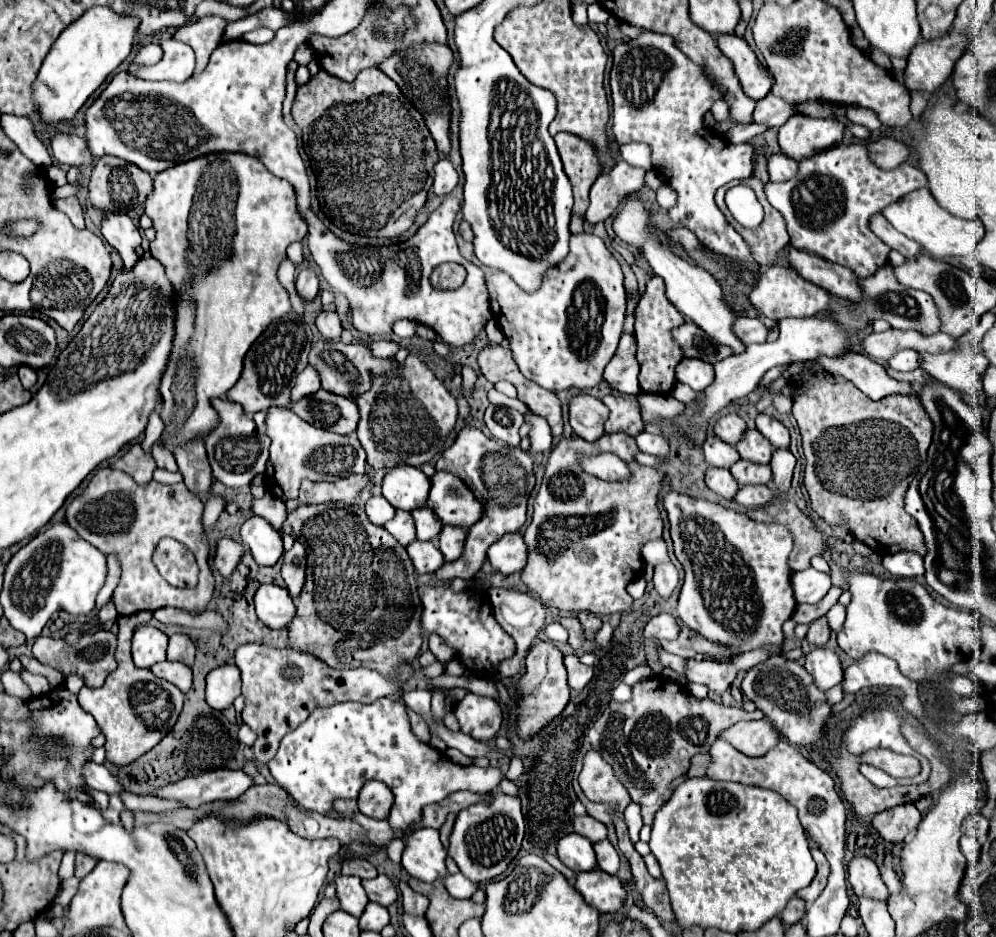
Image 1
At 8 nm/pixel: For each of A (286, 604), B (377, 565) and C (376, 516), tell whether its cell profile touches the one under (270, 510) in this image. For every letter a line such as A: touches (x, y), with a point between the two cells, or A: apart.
A: apart
B: touches (283, 522)
C: apart

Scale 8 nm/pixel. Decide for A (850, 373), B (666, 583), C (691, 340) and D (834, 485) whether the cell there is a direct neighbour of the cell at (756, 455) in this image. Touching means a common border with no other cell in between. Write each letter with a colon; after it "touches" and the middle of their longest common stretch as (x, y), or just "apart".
A: apart
B: apart
C: apart
D: apart

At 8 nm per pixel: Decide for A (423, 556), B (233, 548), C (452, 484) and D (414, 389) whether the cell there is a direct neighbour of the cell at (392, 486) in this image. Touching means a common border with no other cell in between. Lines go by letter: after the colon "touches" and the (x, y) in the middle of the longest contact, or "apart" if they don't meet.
A: apart
B: apart
C: touches (429, 491)
D: touches (403, 464)

